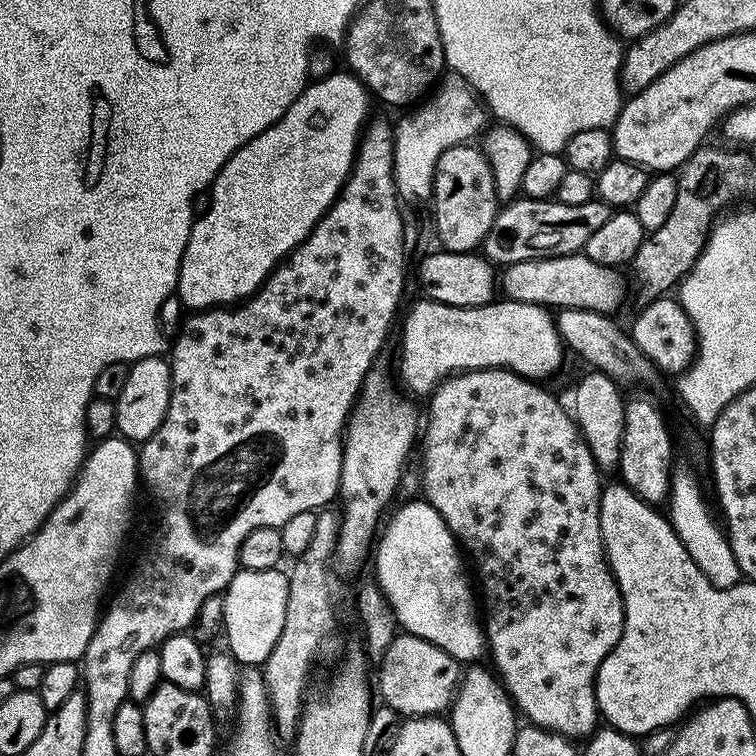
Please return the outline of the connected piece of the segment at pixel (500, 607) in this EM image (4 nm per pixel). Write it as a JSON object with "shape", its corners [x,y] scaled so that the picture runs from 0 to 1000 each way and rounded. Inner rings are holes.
{"shape":[[[635,487],[630,492],[604,492],[593,499],[591,503],[582,504],[575,516],[569,521],[566,534],[566,562],[558,566],[558,587],[561,582],[561,620],[554,622],[553,630],[558,636],[558,656],[565,664],[585,683],[590,690],[590,696],[598,702],[603,710],[607,724],[615,731],[618,729],[624,734],[624,741],[630,745],[630,762],[635,766],[635,778],[640,782],[640,799],[646,806],[638,810],[638,829],[640,845],[643,848],[644,866],[651,866],[649,882],[653,885],[655,893],[663,905],[667,906],[668,915],[672,917],[679,933],[685,938],[687,946],[693,947],[700,959],[710,963],[721,963],[724,968],[737,968],[739,974],[753,976],[763,976],[762,974],[772,974],[778,976],[790,967],[791,963],[791,938],[788,935],[788,888],[791,881],[802,870],[802,865],[807,865],[807,860],[812,860],[812,854],[823,844],[823,833],[825,832],[825,792],[820,784],[817,770],[810,762],[810,754],[804,749],[804,742],[799,734],[799,713],[796,712],[796,696],[794,694],[794,653],[796,649],[796,626],[788,618],[788,608],[783,604],[783,598],[778,594],[778,586],[767,574],[761,554],[754,549],[753,541],[746,540],[724,519],[720,513],[713,513],[708,501],[697,497],[688,497],[683,492],[675,492],[665,487]]]}

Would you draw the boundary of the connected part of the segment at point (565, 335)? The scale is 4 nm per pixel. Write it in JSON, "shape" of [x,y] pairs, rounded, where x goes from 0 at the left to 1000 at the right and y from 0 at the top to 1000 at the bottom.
{"shape":[[[774,407],[742,409],[735,417],[735,435],[742,450],[757,462],[787,491],[803,495],[816,505],[828,508],[849,503],[852,505],[868,496],[866,483],[861,481],[853,470],[844,463],[835,443],[811,425],[811,419],[788,411],[775,411]]]}

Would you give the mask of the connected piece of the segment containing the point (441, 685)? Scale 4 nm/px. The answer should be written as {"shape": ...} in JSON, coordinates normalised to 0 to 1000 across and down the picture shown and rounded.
{"shape":[[[525,839],[513,856],[507,858],[503,890],[495,902],[503,907],[500,921],[507,935],[520,937],[525,948],[581,947],[591,943],[603,923],[603,910],[608,905],[611,878],[561,844],[538,839]]]}

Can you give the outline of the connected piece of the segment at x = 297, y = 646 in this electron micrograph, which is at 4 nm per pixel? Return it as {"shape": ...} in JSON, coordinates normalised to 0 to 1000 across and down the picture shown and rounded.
{"shape":[[[419,681],[415,712],[410,712],[405,728],[390,737],[388,746],[392,747],[384,751],[378,823],[373,828],[373,839],[368,849],[362,849],[362,860],[357,860],[357,870],[352,870],[347,880],[354,929],[360,933],[362,968],[372,980],[385,980],[397,962],[397,943],[405,925],[402,898],[418,878],[413,862],[418,862],[418,852],[434,841],[434,831],[439,831],[439,778],[434,778],[434,762],[440,755],[437,742],[443,728],[439,688],[434,688],[434,683]]]}

